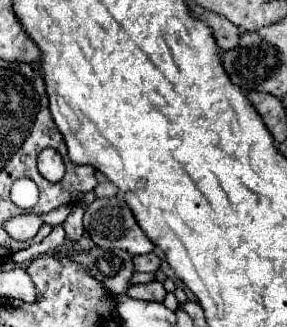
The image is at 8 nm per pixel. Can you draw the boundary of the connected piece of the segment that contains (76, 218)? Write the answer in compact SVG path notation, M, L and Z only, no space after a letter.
M76 205L72 209L72 213L68 215L68 219L62 223L64 231L66 231L66 237L72 241L72 243L78 243L82 233L84 233L84 227L82 227L82 215L84 215L84 207Z

